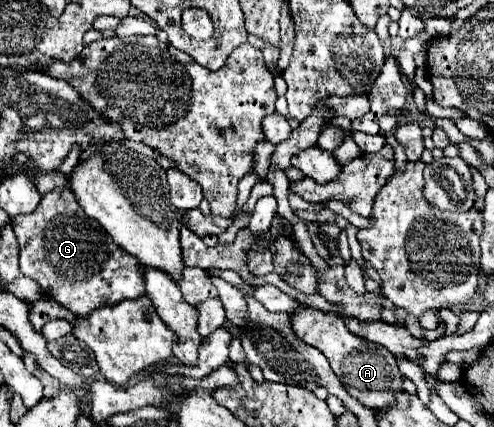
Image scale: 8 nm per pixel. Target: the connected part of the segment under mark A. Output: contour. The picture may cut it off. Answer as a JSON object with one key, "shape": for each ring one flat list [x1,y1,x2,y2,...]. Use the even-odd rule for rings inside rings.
{"shape":[[298,306,290,314,290,322,294,334,308,346,318,348,328,358,338,380,364,406,370,406,374,410,386,410,386,406,394,402,394,394,402,390,402,372,398,370,396,360,384,346,366,342,360,336,352,334,348,326,342,322,342,318,334,312,322,312,310,306]]}

